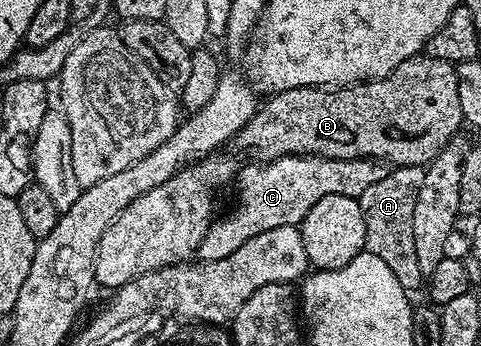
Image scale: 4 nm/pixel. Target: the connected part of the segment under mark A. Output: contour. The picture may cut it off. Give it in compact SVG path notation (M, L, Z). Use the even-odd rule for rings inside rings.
M394 167L387 170L381 181L376 181L357 199L364 213L364 233L366 250L370 251L388 269L406 292L413 292L413 287L423 286L424 277L420 265L416 265L416 244L412 242L412 209L416 209L416 197L424 185L424 170L420 167Z

